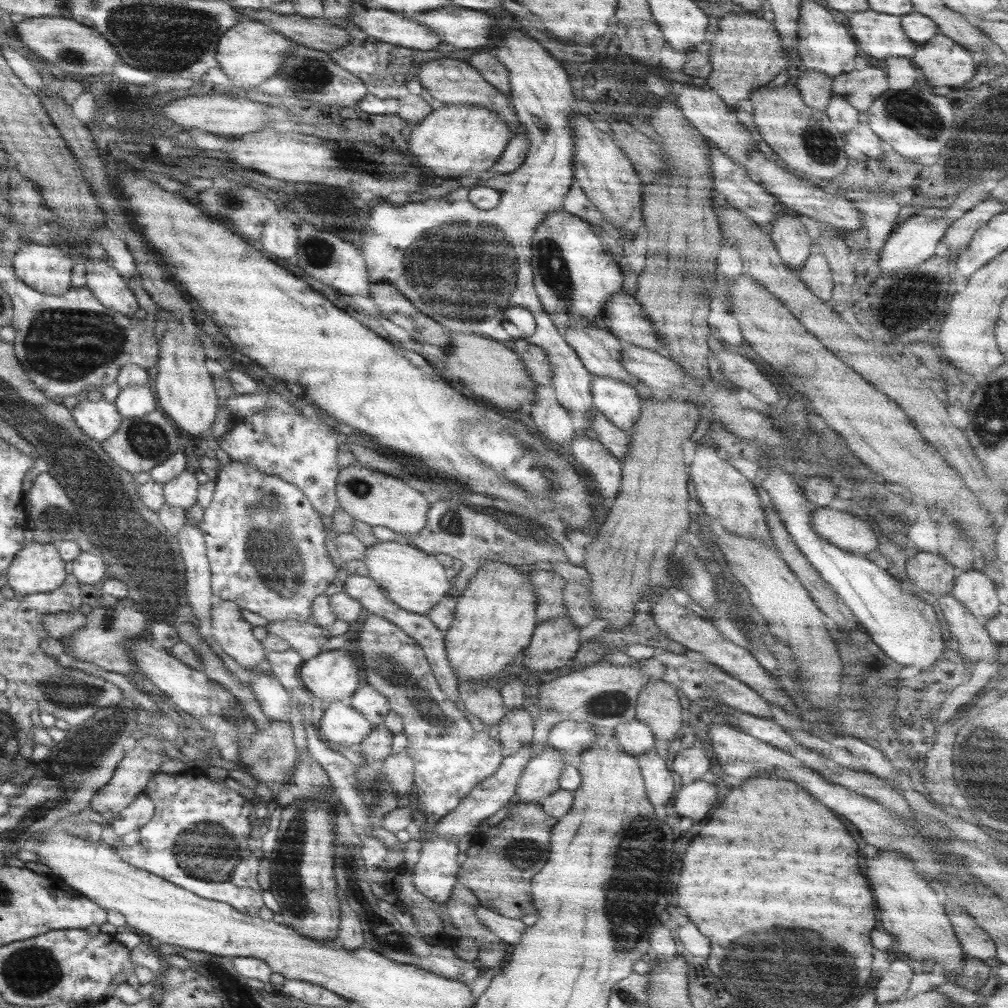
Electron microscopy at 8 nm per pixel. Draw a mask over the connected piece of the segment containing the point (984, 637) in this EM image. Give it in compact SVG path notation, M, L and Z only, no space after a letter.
M950 592L936 599L951 637L958 643L957 651L962 658L974 663L978 660L999 660L999 645L990 638L985 625L980 624Z

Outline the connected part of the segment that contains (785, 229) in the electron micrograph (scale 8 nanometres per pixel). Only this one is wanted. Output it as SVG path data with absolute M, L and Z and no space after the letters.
M782 213L771 222L768 233L782 262L798 274L804 261L814 251L813 239L800 217Z

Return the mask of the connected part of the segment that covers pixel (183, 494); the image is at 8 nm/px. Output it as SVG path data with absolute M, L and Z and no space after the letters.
M183 471L163 484L165 503L184 510L197 503L198 480L192 472Z

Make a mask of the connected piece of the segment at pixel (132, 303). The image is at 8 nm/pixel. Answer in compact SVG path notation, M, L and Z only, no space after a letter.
M106 261L86 263L85 287L100 301L102 306L119 312L124 316L133 316L138 310L134 291L118 271Z

